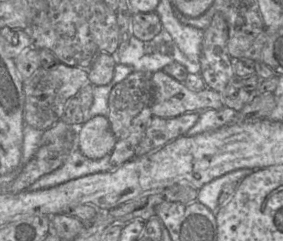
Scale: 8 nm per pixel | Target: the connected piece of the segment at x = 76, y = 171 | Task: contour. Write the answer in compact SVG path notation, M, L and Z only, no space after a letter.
M73 144L64 163L58 169L39 178L27 190L48 189L89 174L115 169L110 166L109 159L110 155L96 160L89 159L80 152L78 145Z

